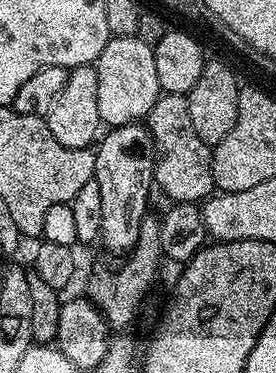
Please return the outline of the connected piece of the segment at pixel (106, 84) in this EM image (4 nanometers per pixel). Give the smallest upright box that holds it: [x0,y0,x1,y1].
[94,36,161,128]

